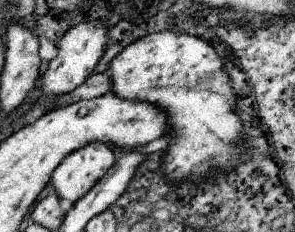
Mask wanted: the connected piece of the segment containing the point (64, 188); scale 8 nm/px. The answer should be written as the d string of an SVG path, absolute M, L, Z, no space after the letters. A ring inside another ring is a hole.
M93 142L67 156L53 172L51 186L59 200L79 202L117 162L117 150L107 144Z

